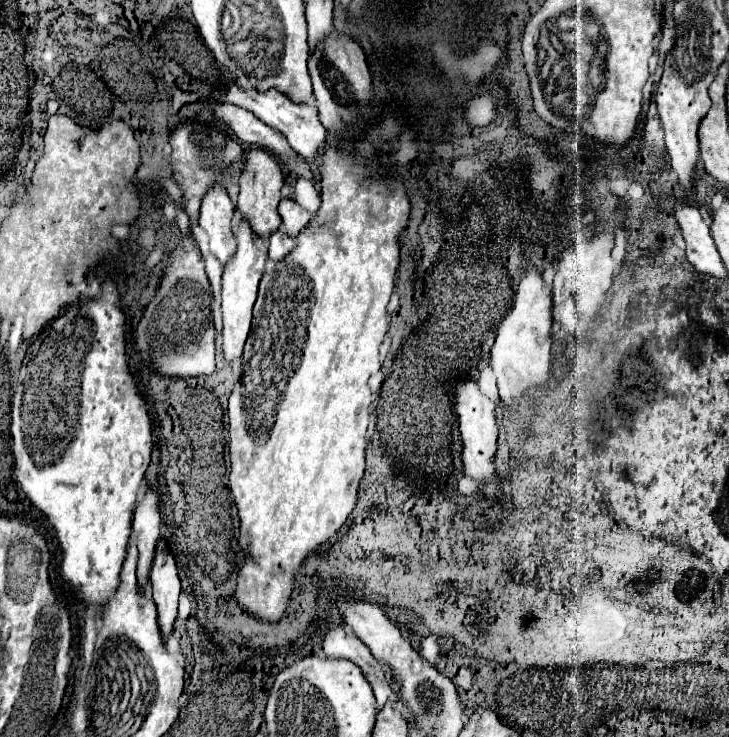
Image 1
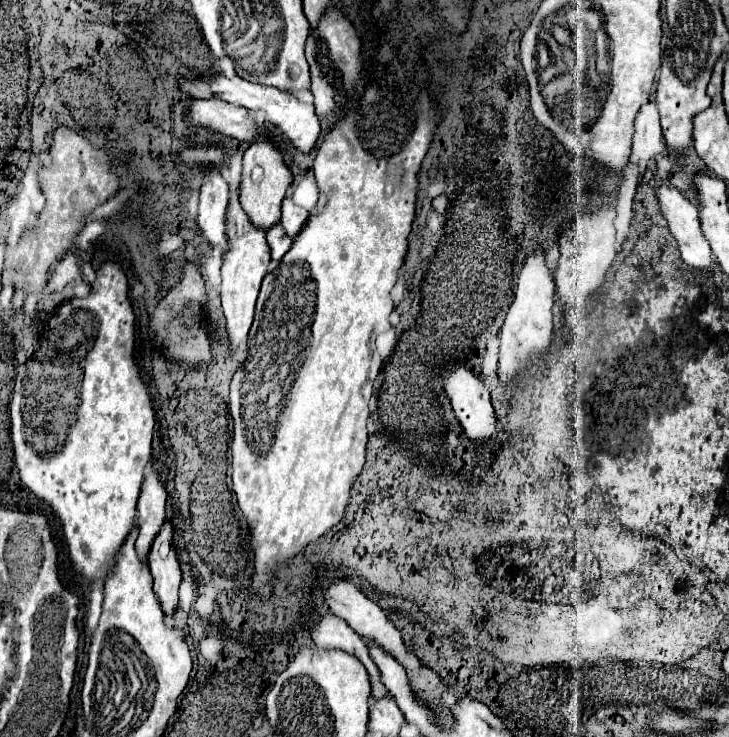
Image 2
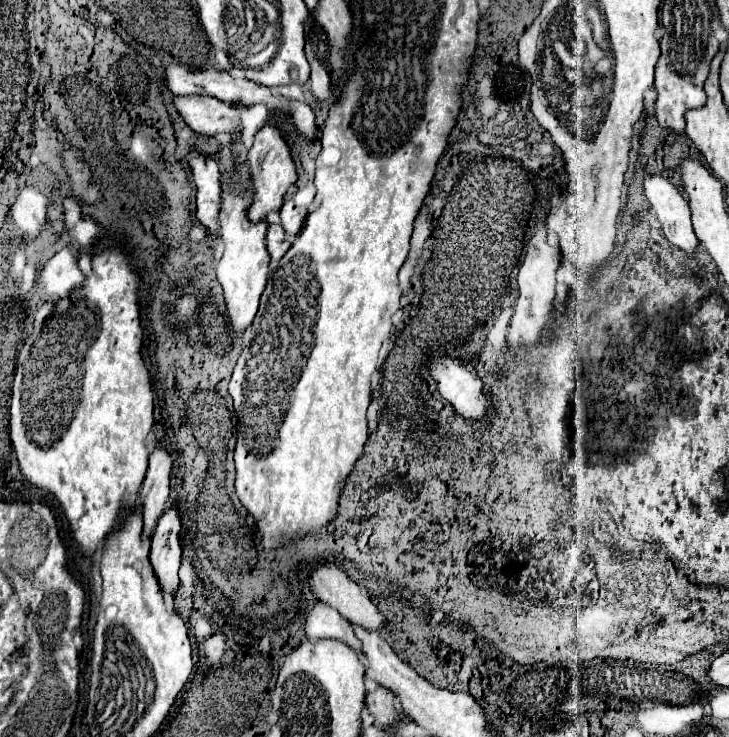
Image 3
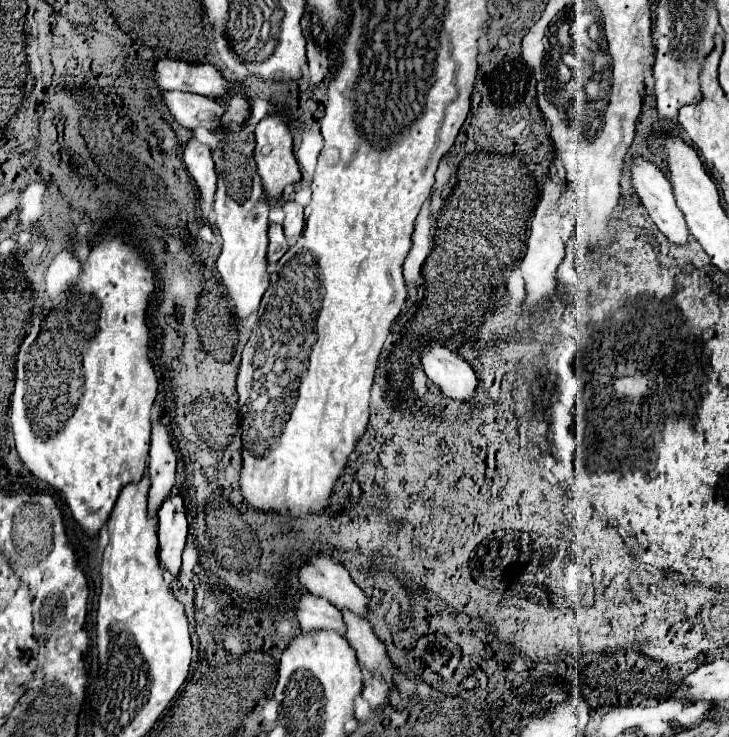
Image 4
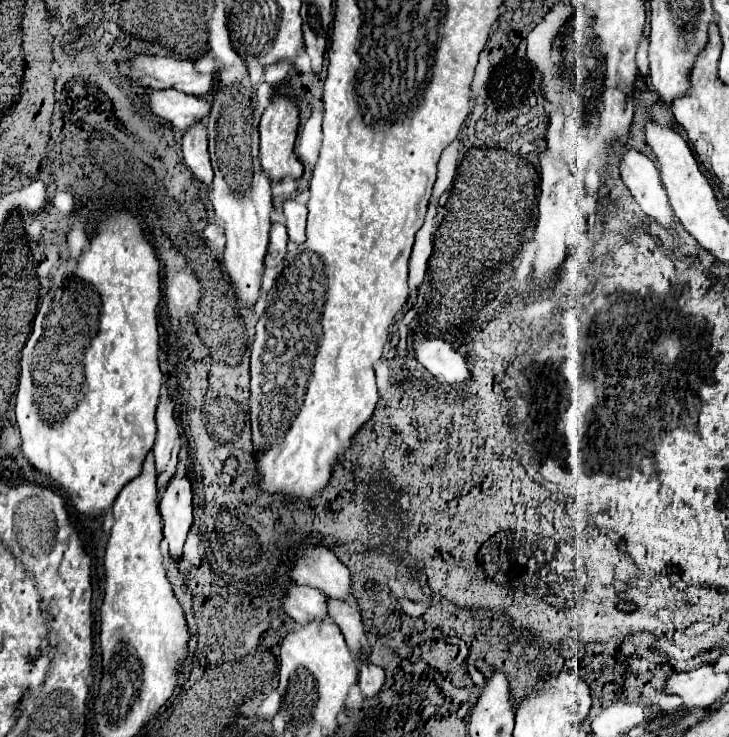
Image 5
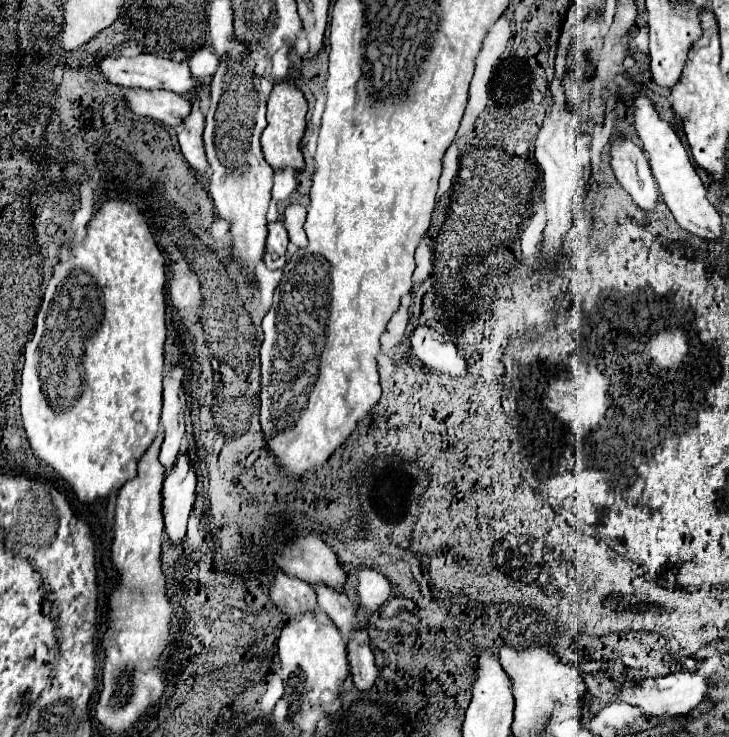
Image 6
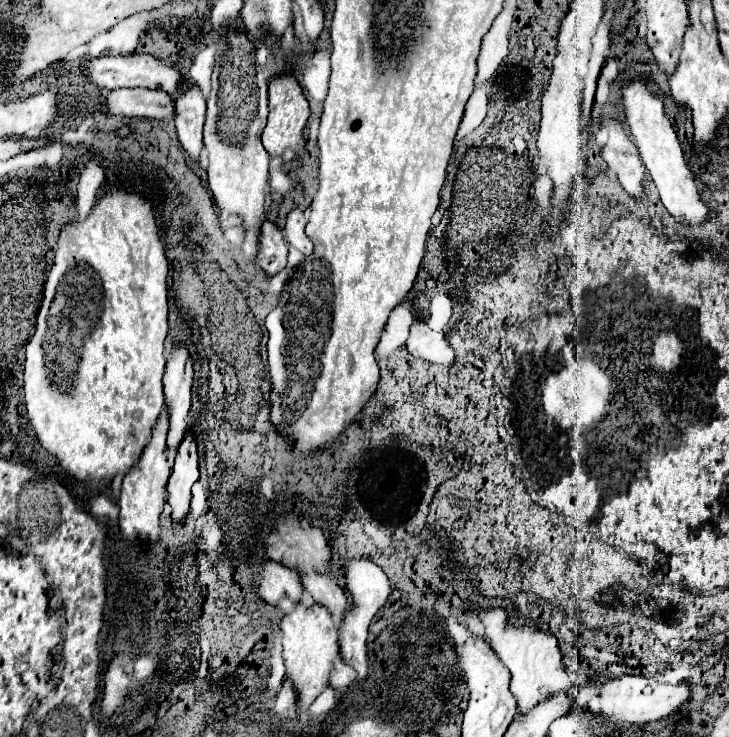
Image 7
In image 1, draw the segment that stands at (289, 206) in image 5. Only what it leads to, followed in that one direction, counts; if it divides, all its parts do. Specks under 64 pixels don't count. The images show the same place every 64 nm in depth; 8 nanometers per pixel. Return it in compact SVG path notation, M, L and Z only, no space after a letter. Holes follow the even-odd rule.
M284 198L280 202L278 208L280 216L282 216L282 230L290 236L296 238L300 234L300 230L304 230L312 218L312 214L308 210L304 210L296 200L292 198Z

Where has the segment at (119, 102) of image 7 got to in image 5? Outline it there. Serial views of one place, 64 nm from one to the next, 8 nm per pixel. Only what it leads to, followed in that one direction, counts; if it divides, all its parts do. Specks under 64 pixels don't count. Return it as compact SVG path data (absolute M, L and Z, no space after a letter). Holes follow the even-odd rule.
M152 90L146 102L156 116L170 120L176 128L182 130L204 122L210 116L210 104L204 98L178 90Z

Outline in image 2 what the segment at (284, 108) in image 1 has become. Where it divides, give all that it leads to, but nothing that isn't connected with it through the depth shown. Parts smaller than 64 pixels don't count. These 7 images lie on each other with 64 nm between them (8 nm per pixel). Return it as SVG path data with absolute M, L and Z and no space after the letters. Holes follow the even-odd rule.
M216 76L212 80L196 80L196 82L182 82L182 90L188 92L192 98L218 98L230 104L244 106L248 110L260 110L264 112L264 122L270 126L276 126L296 150L308 154L320 138L320 122L316 118L314 106L300 102L294 94L278 90L278 88L268 88L260 84L246 82L242 78L226 78L226 76Z

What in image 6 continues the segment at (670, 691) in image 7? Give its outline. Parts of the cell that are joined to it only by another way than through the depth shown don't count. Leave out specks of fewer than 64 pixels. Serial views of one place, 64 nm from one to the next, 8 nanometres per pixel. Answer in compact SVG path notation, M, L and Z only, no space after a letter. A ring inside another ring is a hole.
M678 672L678 674L668 674L662 678L646 678L640 680L638 686L628 688L616 696L612 696L610 700L620 700L632 706L638 706L642 710L644 716L662 716L662 714L688 714L690 710L698 708L706 698L708 692L712 688L712 680L698 674L698 672Z

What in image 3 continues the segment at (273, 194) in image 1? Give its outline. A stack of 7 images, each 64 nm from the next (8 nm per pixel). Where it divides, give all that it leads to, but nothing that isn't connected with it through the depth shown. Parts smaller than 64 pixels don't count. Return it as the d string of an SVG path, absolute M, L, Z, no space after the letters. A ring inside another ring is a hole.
M264 124L254 138L252 148L248 150L248 168L250 168L250 178L252 178L252 186L254 186L254 194L252 194L252 204L248 208L248 218L252 222L260 222L266 220L270 212L278 212L282 208L282 198L288 190L288 186L292 186L298 176L296 176L296 168L294 162L290 158L290 150L288 144L284 142L284 138L280 136L278 128Z

